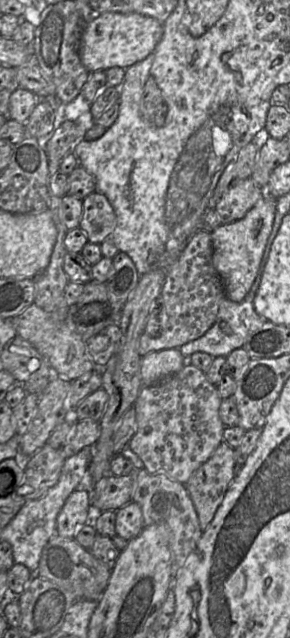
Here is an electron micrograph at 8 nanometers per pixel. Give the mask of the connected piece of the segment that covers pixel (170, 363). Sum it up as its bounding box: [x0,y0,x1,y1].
[141,348,188,386]

